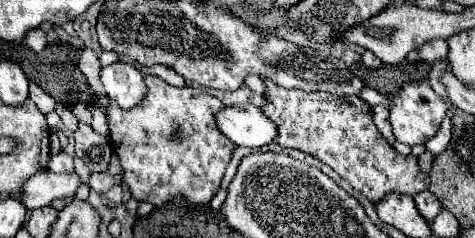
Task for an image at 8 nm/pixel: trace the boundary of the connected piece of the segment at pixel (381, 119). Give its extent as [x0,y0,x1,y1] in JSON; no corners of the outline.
[372,105,395,146]

